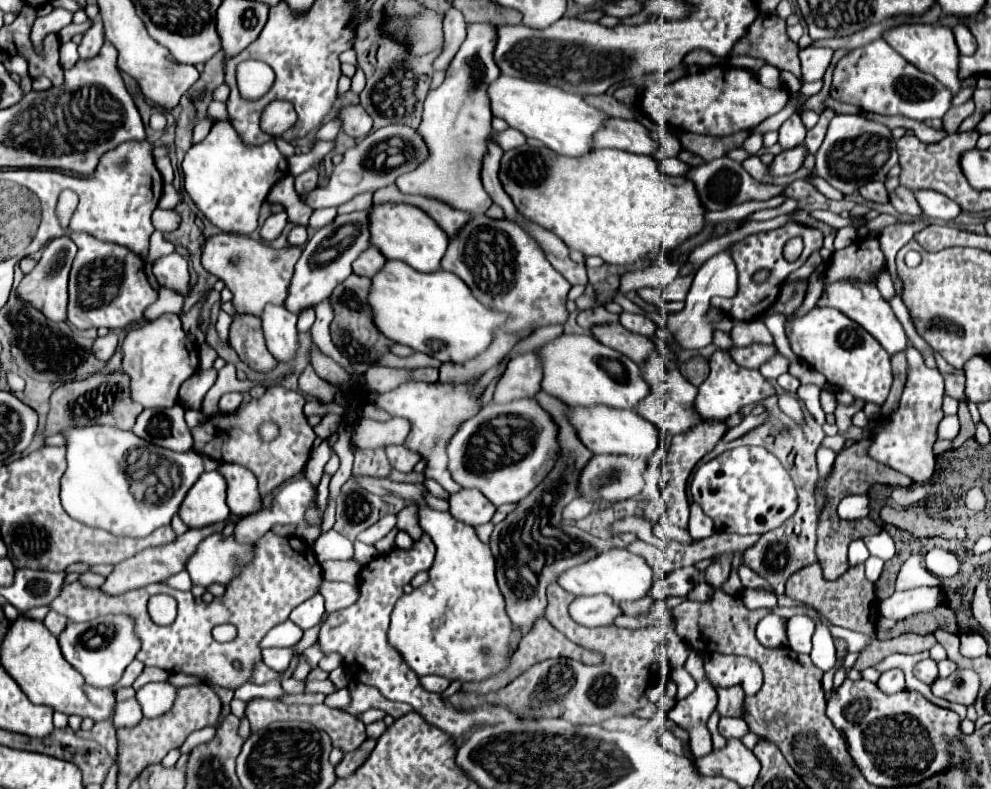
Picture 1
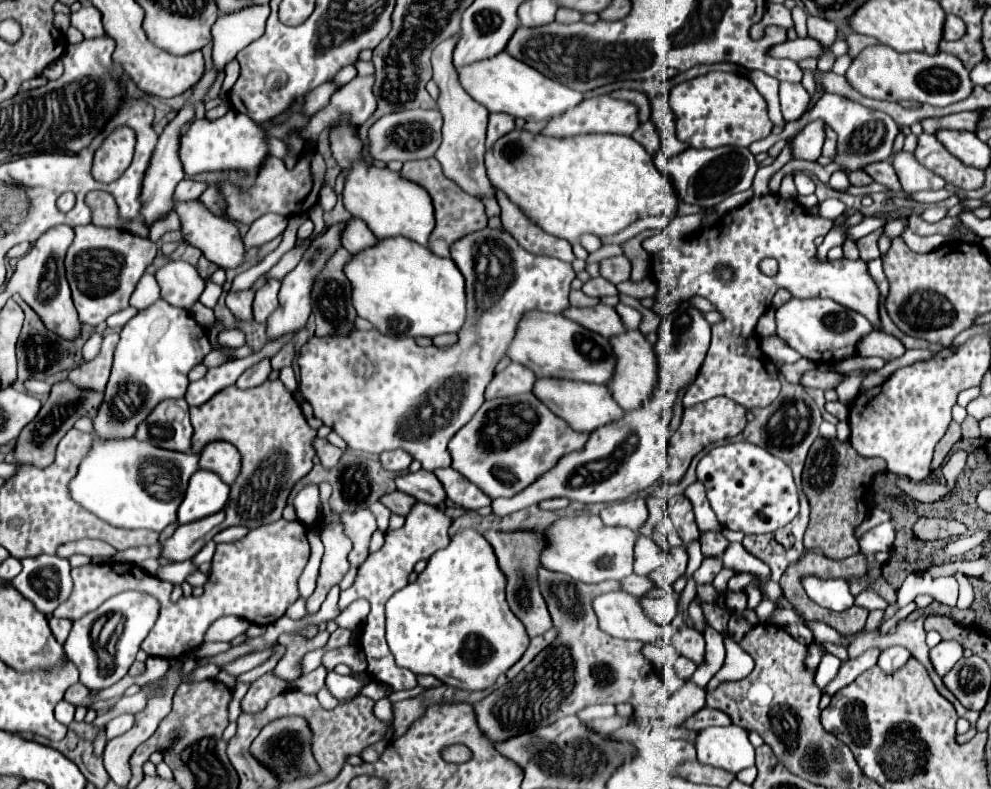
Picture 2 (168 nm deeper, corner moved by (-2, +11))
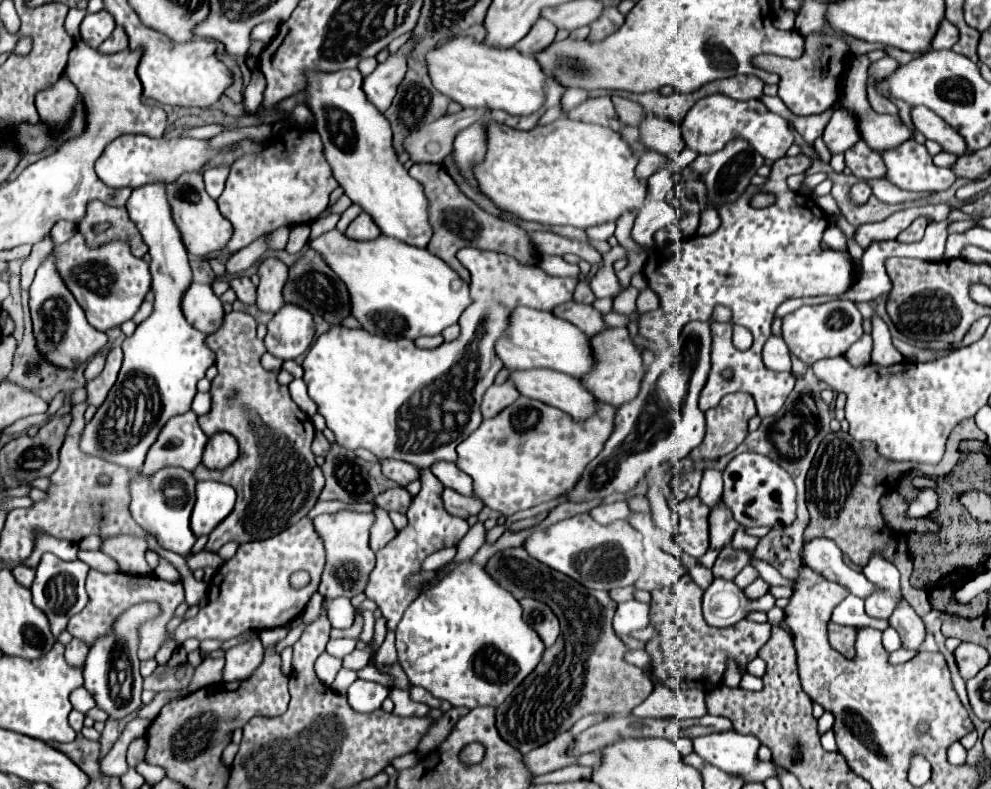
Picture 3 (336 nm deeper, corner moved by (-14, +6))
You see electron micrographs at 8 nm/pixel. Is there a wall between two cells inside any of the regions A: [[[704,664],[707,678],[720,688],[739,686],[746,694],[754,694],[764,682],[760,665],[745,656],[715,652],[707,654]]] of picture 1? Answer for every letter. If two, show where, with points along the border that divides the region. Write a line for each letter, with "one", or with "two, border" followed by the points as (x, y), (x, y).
A: one

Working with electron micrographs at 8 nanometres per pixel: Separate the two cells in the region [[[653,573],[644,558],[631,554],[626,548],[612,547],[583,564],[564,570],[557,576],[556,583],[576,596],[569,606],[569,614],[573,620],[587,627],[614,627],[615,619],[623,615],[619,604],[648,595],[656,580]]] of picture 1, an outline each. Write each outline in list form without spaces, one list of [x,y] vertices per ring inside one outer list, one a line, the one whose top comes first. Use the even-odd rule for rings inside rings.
[[[626,548],[605,549],[604,553],[597,554],[589,561],[578,564],[574,568],[568,568],[557,576],[556,583],[563,590],[574,596],[607,595],[615,603],[624,601],[636,601],[648,595],[652,588],[655,576],[653,569],[636,554],[631,554]]]
[[[578,596],[569,606],[573,620],[587,627],[614,627],[615,619],[622,616],[620,603],[610,596]]]

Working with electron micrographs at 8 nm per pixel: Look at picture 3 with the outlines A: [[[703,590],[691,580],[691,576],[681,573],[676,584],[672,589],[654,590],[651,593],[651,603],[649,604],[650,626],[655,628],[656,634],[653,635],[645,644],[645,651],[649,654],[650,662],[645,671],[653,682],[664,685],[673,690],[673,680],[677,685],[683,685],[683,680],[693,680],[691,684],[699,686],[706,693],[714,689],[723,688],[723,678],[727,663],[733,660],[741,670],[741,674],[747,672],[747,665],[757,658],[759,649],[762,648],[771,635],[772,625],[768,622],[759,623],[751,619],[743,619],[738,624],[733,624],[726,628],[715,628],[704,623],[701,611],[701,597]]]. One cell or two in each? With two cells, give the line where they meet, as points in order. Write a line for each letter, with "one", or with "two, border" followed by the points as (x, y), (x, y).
A: one

